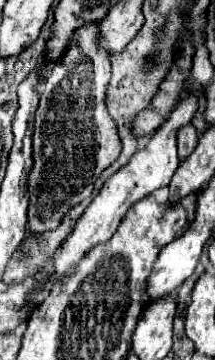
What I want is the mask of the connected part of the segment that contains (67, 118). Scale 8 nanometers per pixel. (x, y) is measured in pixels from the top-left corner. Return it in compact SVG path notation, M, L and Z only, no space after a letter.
M86 25L74 31L64 57L40 85L40 105L32 137L34 165L28 177L28 233L36 237L44 231L58 229L72 207L92 197L94 181L122 151L116 121L106 107L110 59L108 53L98 47L96 37L96 25Z

